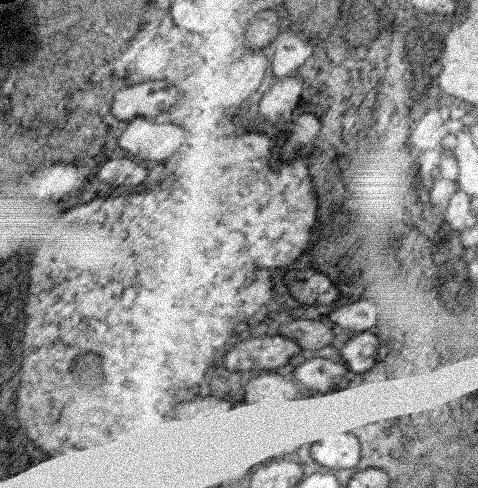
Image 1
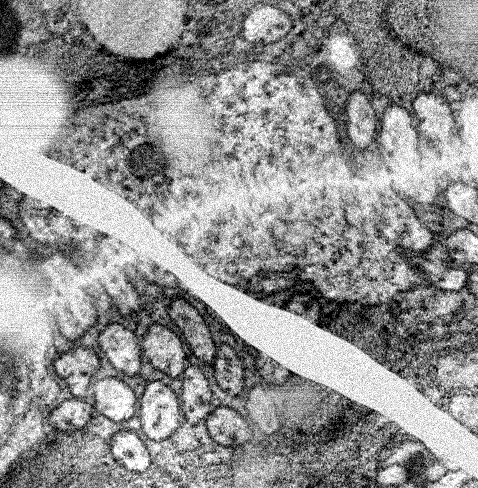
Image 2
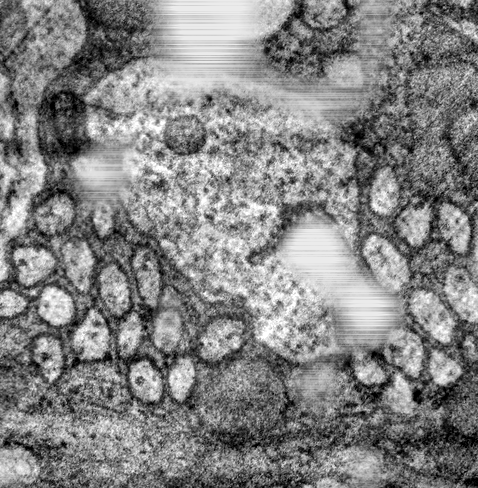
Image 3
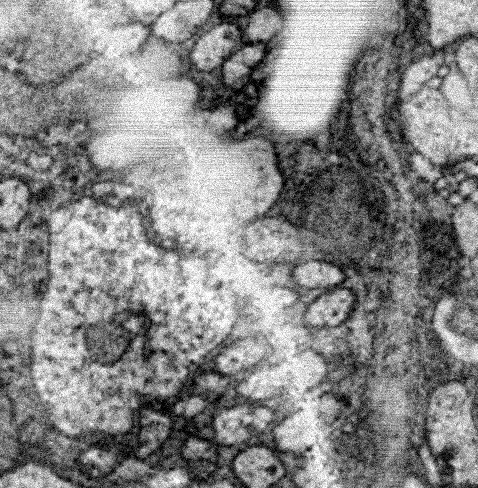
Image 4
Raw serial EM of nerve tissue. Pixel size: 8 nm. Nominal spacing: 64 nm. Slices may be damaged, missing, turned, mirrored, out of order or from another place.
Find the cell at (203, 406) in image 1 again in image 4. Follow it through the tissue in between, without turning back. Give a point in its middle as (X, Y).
(186, 407)

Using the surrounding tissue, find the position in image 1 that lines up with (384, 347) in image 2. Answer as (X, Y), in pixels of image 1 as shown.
(349, 212)

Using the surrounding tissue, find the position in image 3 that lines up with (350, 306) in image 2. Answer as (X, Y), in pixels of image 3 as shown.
(268, 358)

